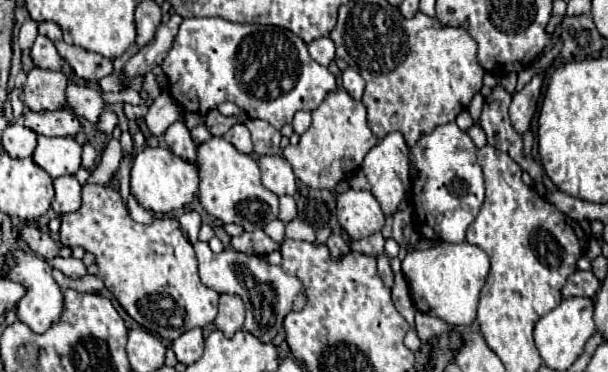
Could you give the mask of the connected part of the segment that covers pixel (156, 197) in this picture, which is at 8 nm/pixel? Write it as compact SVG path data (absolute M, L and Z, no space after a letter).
M145 148L133 158L131 168L131 192L139 204L155 214L167 214L189 204L197 196L199 170L197 162L185 162L177 158L169 148Z

